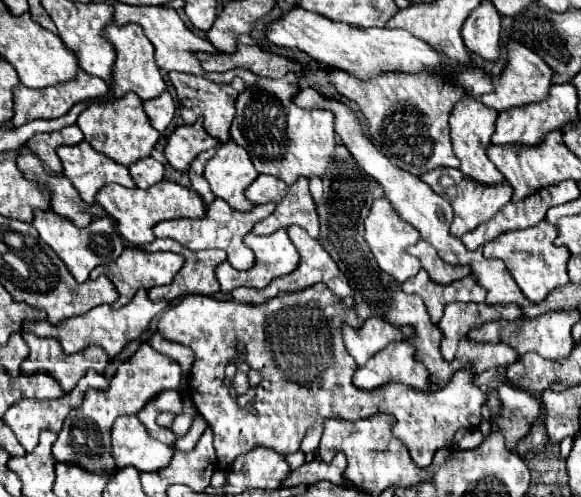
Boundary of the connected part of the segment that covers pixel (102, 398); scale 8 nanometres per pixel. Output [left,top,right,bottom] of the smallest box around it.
[53,344,181,472]

